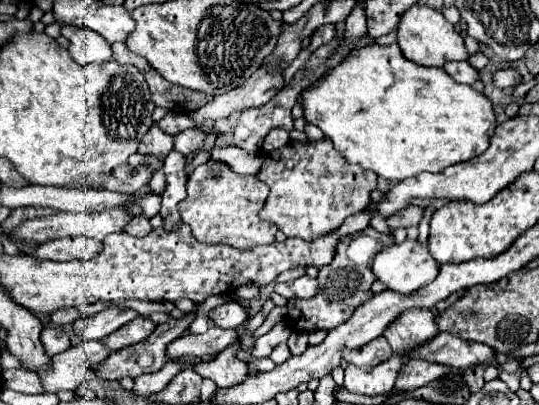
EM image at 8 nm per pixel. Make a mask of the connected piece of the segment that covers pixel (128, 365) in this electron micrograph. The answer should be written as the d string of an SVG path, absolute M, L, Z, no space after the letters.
M194 311L184 319L170 319L164 325L158 325L154 333L140 341L134 347L120 349L118 353L110 353L108 359L98 365L98 377L102 379L122 379L126 375L138 377L142 373L154 373L166 365L166 345L188 329L192 323Z

